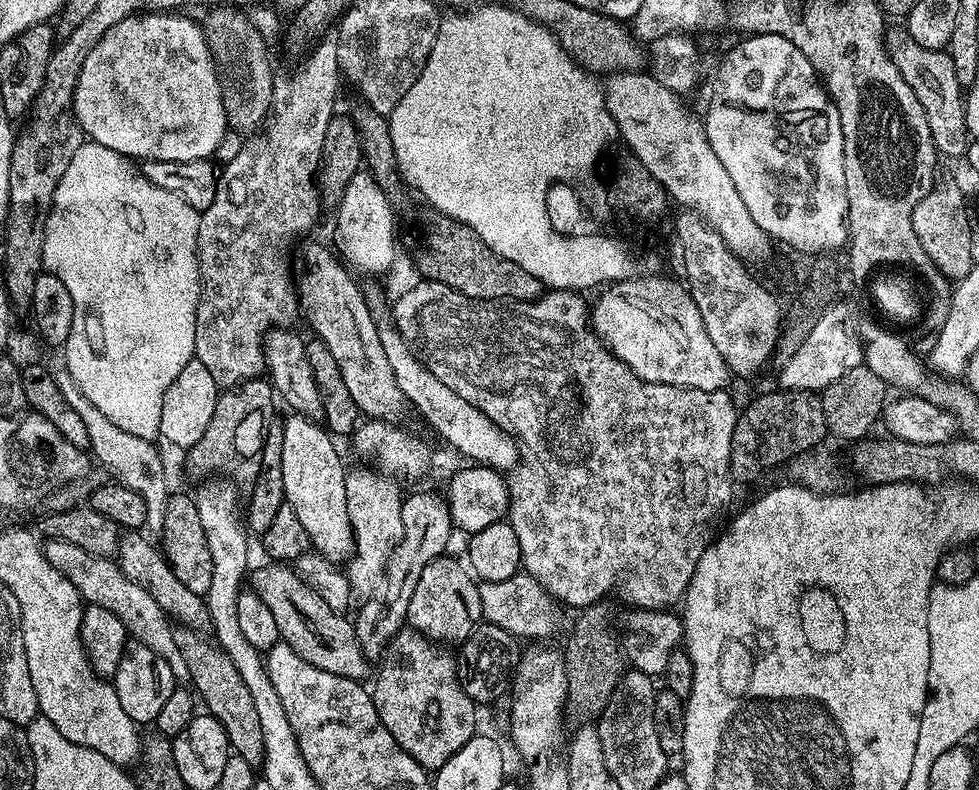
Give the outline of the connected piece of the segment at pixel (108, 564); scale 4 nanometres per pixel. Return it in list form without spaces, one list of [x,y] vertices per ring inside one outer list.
[[[45,539],[43,546],[44,557],[48,559],[50,566],[54,566],[63,576],[70,578],[70,582],[74,582],[74,586],[80,591],[80,596],[88,604],[97,604],[110,610],[111,614],[116,614],[125,624],[127,635],[135,643],[154,650],[154,654],[158,654],[158,658],[162,658],[166,666],[170,666],[172,677],[177,682],[188,680],[182,650],[178,650],[178,645],[174,642],[173,621],[160,609],[158,602],[154,602],[154,598],[146,590],[142,590],[142,586],[138,586],[136,582],[130,582],[130,578],[122,574],[115,559],[95,556],[82,550],[82,546],[73,546],[71,542],[65,540]]]

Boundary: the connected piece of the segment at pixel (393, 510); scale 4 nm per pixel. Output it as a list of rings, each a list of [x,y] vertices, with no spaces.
[[[372,470],[376,472],[352,472],[349,471],[346,475],[346,510],[350,514],[350,526],[352,527],[352,533],[354,534],[354,550],[352,551],[352,559],[347,561],[346,564],[346,575],[348,577],[349,582],[352,584],[353,593],[357,597],[364,596],[363,598],[368,598],[373,595],[383,585],[384,583],[384,572],[388,568],[388,559],[392,556],[392,551],[396,549],[398,546],[398,542],[402,538],[402,530],[404,527],[402,526],[402,506],[404,505],[402,499],[402,491],[400,492],[400,488],[395,479],[393,477],[385,474],[380,470]]]

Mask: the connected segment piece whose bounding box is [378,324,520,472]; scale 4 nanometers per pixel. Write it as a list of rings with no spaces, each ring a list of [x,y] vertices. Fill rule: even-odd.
[[[395,325],[378,326],[379,342],[386,358],[389,359],[390,370],[394,373],[395,382],[402,390],[405,399],[416,406],[423,418],[458,452],[472,459],[473,463],[493,468],[499,472],[515,469],[519,463],[519,444],[512,436],[508,436],[492,420],[472,403],[466,402],[461,395],[455,394],[440,378],[430,374],[429,370],[413,354],[412,348],[402,338]]]

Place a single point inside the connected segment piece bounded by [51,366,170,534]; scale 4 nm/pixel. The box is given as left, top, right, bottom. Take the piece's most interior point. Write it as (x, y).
(137, 464)

